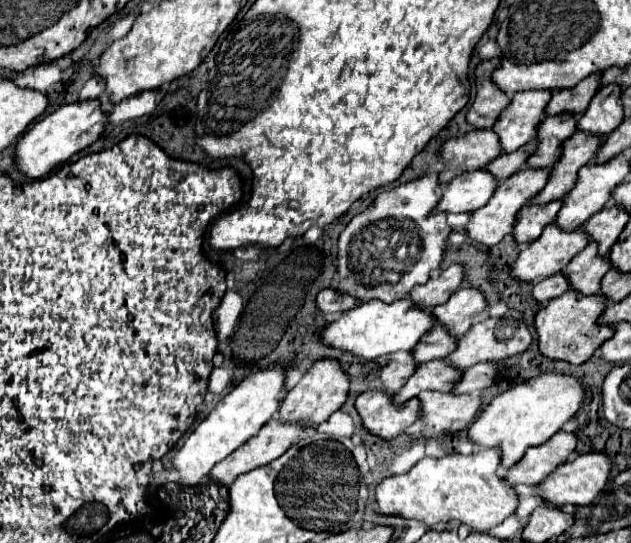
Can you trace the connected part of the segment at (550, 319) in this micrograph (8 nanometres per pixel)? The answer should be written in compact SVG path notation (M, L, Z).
M567 290L567 294L561 294L551 302L547 302L535 316L541 354L551 360L567 360L571 364L581 364L589 360L593 352L607 338L611 338L611 334L615 334L615 326L603 326L599 322L605 306L607 306L605 294L597 292L591 296L585 296L585 294L579 294L577 290Z

